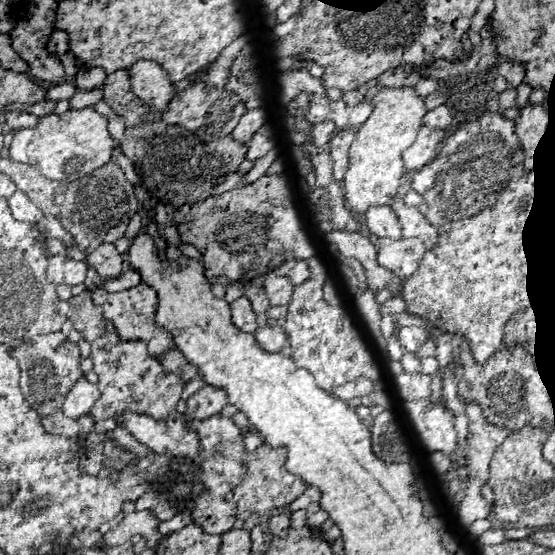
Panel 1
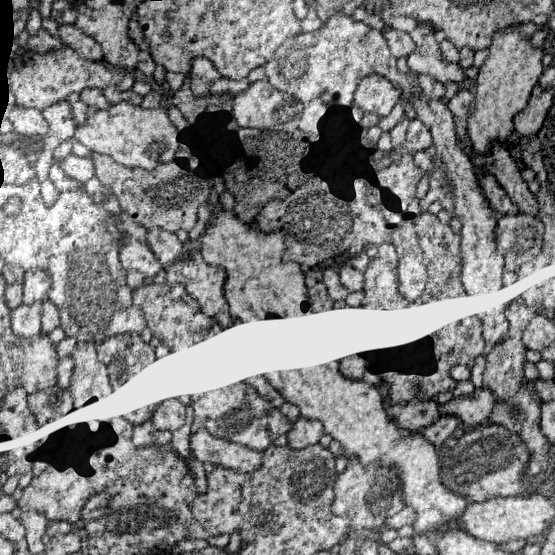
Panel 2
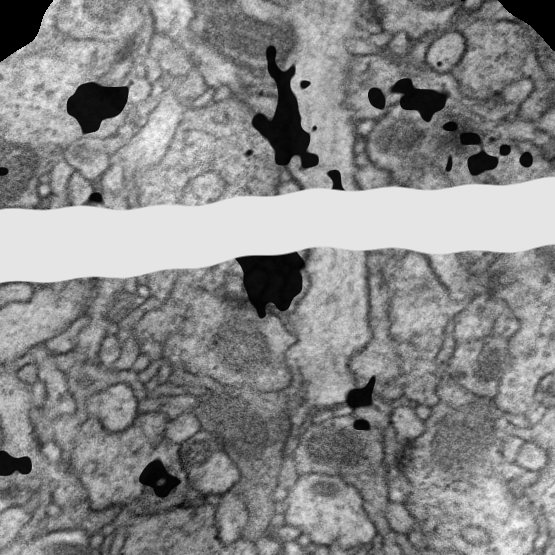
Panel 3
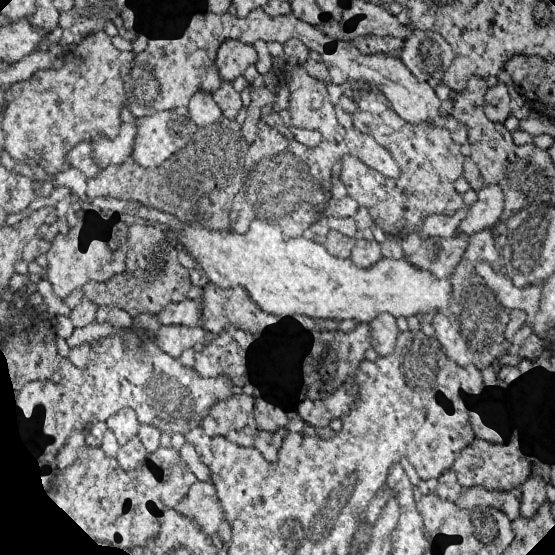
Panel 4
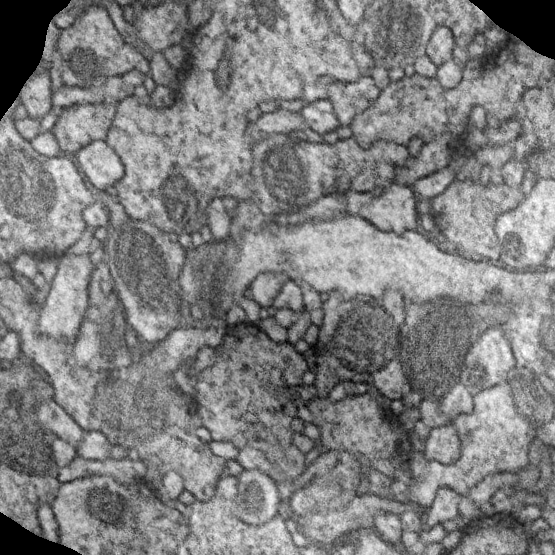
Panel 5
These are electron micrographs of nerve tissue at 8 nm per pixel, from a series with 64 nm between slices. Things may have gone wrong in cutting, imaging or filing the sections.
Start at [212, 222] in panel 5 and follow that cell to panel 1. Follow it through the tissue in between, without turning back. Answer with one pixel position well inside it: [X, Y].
[207, 403]

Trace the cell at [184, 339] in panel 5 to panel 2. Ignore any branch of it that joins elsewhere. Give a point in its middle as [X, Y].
[475, 411]

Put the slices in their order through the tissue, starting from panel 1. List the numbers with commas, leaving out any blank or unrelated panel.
1, 3, 2, 4, 5

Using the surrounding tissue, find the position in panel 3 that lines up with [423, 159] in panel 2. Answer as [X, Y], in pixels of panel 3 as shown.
[121, 328]

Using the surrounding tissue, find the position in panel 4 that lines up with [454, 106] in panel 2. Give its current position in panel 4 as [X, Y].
[301, 11]

